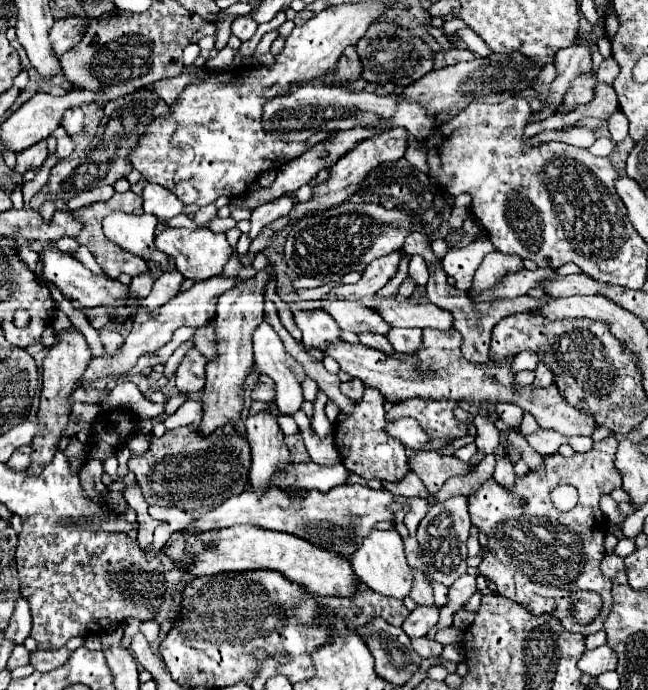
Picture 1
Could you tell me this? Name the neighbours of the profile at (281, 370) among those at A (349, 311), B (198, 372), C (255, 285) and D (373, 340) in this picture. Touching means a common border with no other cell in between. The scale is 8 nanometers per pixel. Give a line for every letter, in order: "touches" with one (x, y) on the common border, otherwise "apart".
A: apart
B: apart
C: touches (251, 343)
D: apart

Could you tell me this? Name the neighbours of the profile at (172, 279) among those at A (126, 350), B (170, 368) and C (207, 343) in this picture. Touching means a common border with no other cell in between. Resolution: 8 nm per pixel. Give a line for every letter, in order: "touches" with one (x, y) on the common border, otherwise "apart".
A: touches (160, 306)
B: apart
C: apart

